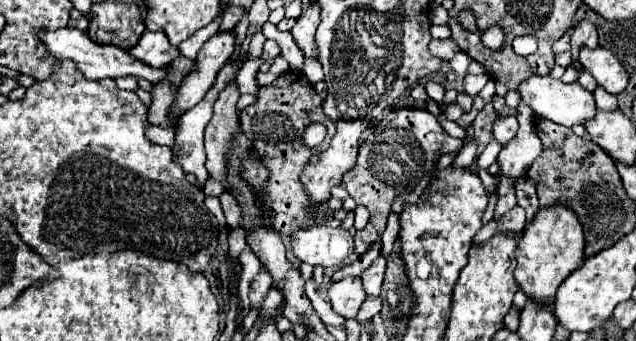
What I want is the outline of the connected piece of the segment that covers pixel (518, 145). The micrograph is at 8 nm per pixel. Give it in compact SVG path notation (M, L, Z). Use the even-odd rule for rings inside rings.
M519 103L519 127L521 135L515 135L499 153L497 165L503 175L509 175L513 179L519 179L529 171L533 161L543 153L543 143L535 135L535 125L533 125L533 111Z

